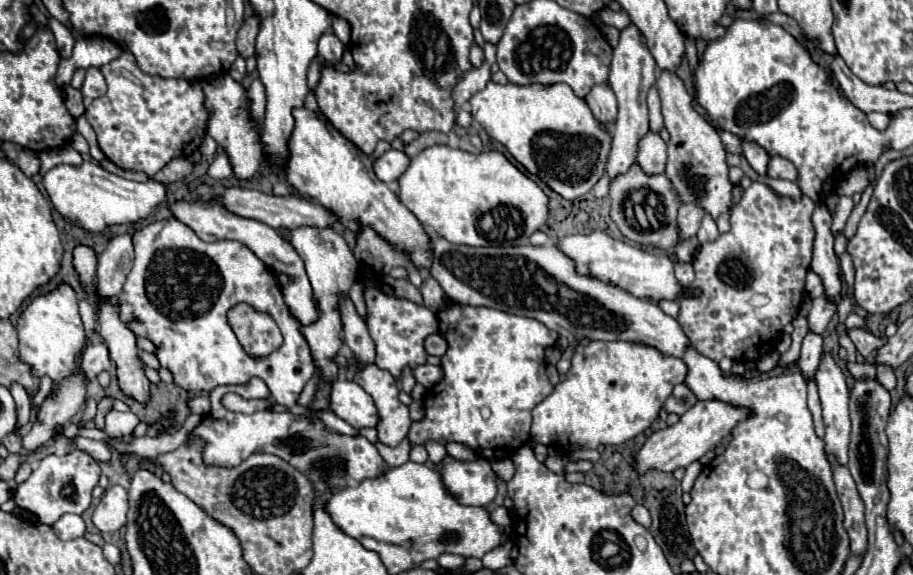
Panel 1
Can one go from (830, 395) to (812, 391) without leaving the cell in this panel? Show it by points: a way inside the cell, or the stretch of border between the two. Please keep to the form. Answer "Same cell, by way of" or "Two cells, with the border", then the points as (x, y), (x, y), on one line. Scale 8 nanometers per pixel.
Two cells, with the border (815, 381), (817, 388), (819, 388), (823, 409), (823, 422), (826, 428), (823, 440)

